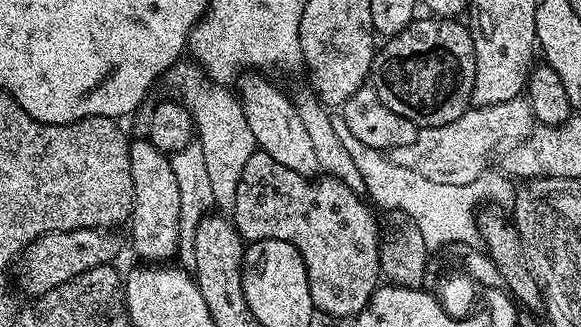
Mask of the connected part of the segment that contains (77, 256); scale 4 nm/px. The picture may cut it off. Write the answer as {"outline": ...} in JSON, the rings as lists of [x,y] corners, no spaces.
{"outline":[[[91,227],[90,229],[74,229],[73,231],[51,231],[39,235],[33,243],[28,244],[28,272],[24,279],[28,282],[28,291],[32,297],[45,295],[50,289],[78,277],[78,273],[86,273],[86,269],[106,267],[115,264],[120,250],[126,247],[124,239],[112,229]]]}

